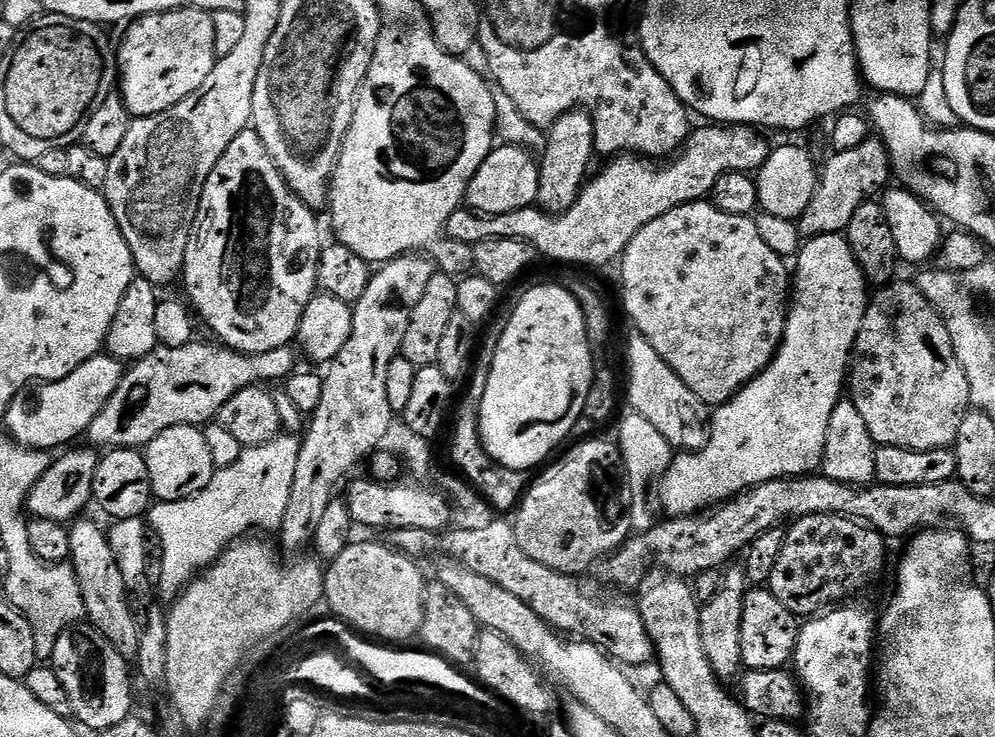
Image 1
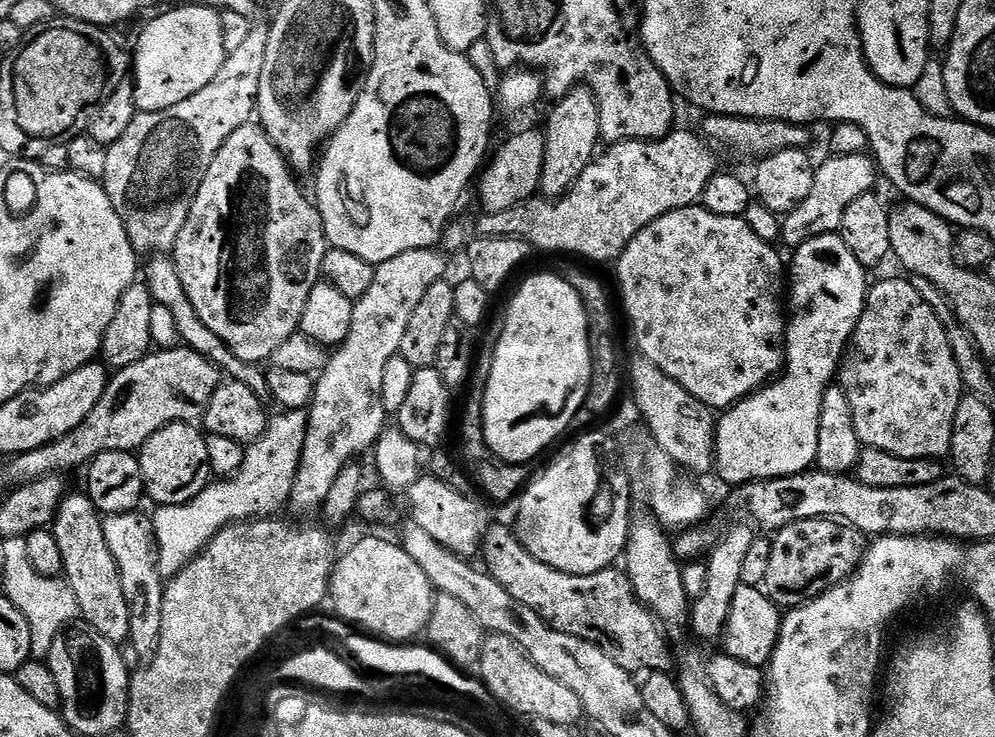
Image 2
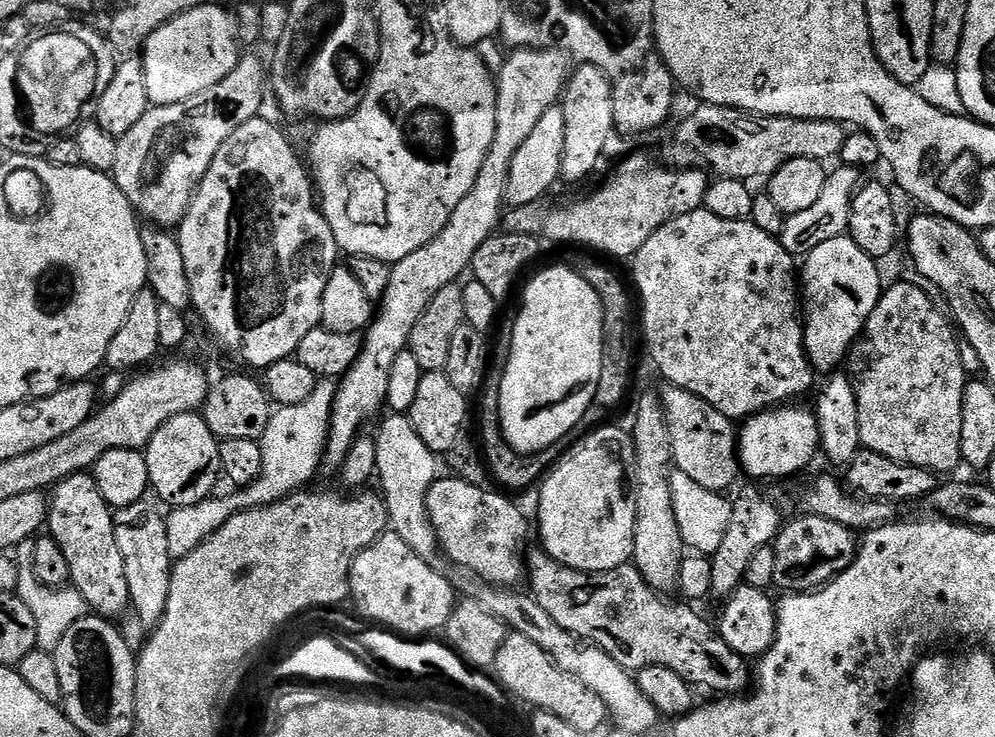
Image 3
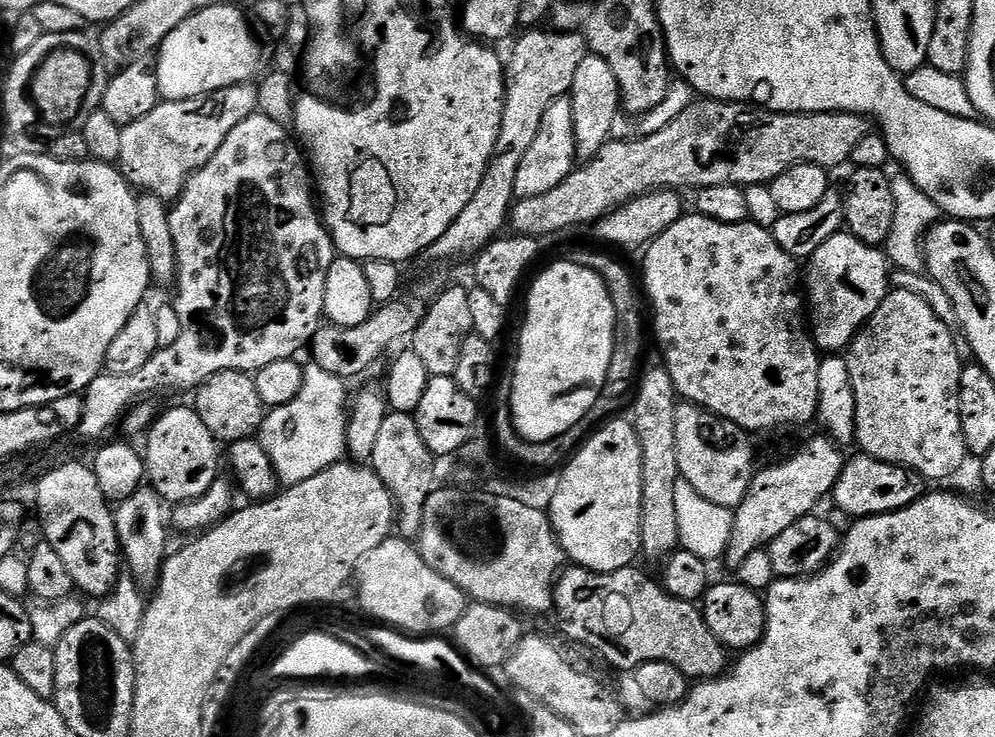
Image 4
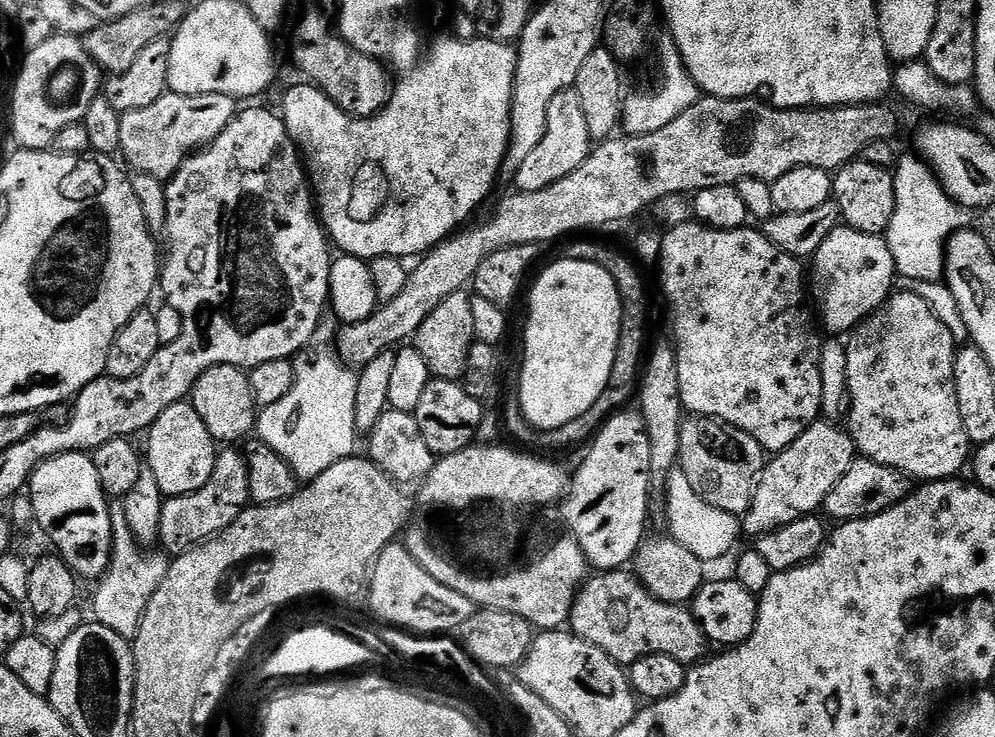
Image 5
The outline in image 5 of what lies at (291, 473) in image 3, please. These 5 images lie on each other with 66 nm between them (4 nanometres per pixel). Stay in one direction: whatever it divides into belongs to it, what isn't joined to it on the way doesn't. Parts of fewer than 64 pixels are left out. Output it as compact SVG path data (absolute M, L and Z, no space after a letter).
M321 323L312 335L312 343L296 353L294 386L282 402L263 409L258 416L258 436L265 440L294 470L297 481L311 482L334 462L342 462L357 451L354 398L357 373L343 364L332 343L338 335L335 323Z

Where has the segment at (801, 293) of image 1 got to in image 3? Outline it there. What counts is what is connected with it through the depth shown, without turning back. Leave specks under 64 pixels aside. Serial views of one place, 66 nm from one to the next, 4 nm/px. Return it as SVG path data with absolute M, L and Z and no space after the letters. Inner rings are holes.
M845 234L814 246L802 260L802 319L804 349L817 373L831 373L845 363L852 345L860 338L866 322L880 301L882 283L877 261L866 255ZM777 406L743 421L738 432L740 466L752 476L792 476L800 472L820 448L819 424L811 407Z

